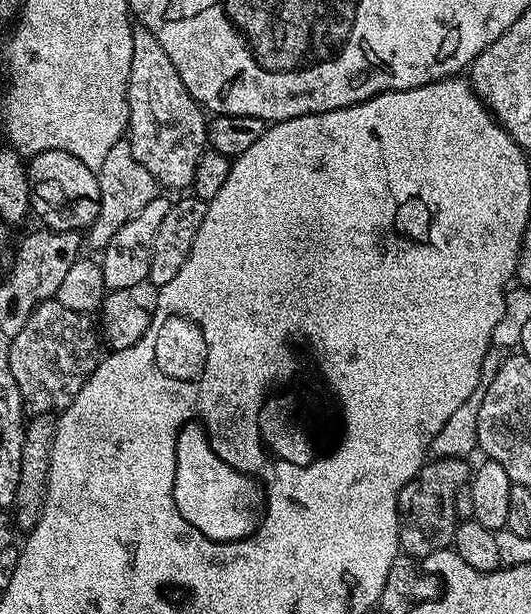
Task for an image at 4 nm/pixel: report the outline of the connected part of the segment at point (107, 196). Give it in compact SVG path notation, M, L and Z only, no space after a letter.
M120 141L113 145L113 149L109 149L109 154L97 174L101 189L101 209L97 221L93 221L93 225L86 232L85 239L96 249L102 249L113 237L113 233L117 233L117 229L125 225L125 221L137 217L137 213L141 213L141 209L145 209L145 205L149 205L149 201L153 201L160 194L161 186L144 165L133 157L127 141Z

